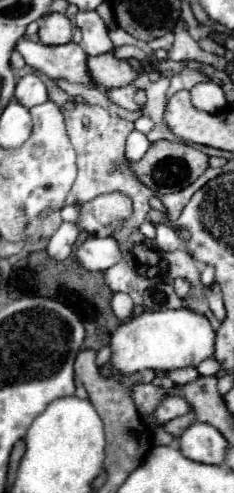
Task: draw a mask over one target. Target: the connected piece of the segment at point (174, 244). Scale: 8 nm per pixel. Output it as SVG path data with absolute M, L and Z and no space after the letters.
M162 224L162 226L156 226L156 244L158 248L166 250L166 252L172 252L172 250L178 250L182 246L178 234L174 232L174 228Z

